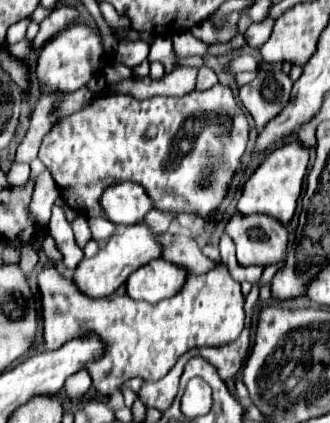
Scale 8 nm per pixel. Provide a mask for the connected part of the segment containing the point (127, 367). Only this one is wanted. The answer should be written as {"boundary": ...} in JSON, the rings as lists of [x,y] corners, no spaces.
{"boundary":[[[225,265],[188,277],[173,299],[163,299],[155,305],[143,301],[135,303],[123,293],[115,293],[107,299],[89,299],[77,291],[71,279],[63,279],[55,267],[43,269],[37,275],[37,285],[41,293],[45,351],[55,351],[77,335],[89,335],[89,331],[105,339],[109,351],[85,367],[93,379],[93,387],[105,397],[113,395],[133,377],[141,377],[143,381],[161,379],[189,349],[231,343],[245,327],[245,295],[240,283],[231,279]]]}

